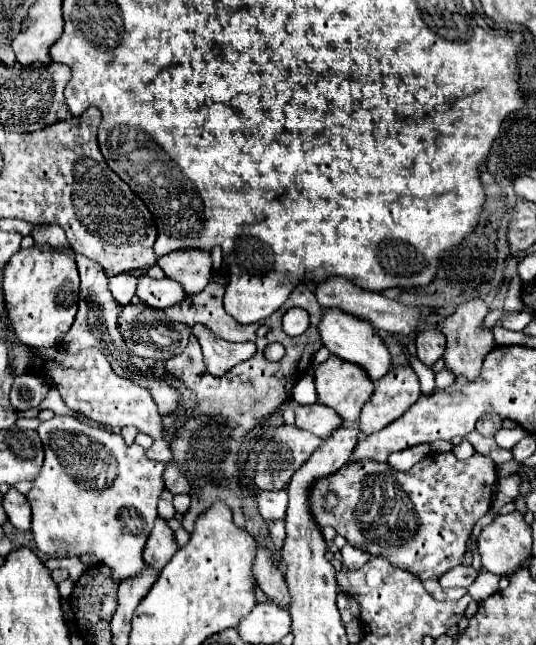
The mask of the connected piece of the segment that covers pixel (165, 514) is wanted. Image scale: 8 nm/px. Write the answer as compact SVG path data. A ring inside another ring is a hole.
M165 489L159 497L157 506L158 515L165 520L172 519L176 514L176 510L173 506L173 499L173 493L171 493L171 491L167 491L167 489Z

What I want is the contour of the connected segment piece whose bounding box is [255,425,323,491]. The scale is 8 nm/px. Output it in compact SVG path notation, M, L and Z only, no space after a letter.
M279 427L279 429L273 429L271 431L271 437L267 439L267 445L265 445L265 451L261 453L259 457L259 463L257 463L257 473L255 473L255 485L261 489L261 491L279 491L279 489L285 489L293 477L293 473L297 469L301 469L301 465L313 455L313 451L321 445L323 441L315 435L311 435L309 431L301 431L297 427Z

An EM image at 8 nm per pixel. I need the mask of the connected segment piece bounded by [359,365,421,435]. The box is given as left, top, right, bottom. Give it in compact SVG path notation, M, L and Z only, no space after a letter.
M405 365L391 369L377 385L371 399L365 403L359 419L359 429L373 435L399 419L421 397L415 371Z

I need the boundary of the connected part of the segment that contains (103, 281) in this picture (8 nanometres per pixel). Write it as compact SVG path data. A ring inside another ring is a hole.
M73 253L73 255L75 255L79 275L81 275L79 311L77 311L77 317L75 317L75 323L73 323L71 331L63 339L63 345L65 345L63 349L69 351L69 353L77 353L77 351L83 351L87 347L97 347L109 357L115 371L119 367L123 367L123 369L147 369L149 371L149 367L145 367L143 359L139 359L139 357L135 357L127 351L123 339L117 331L117 315L121 313L121 305L113 299L113 295L107 289L107 275L103 273L103 269L97 263L89 261L81 253Z

